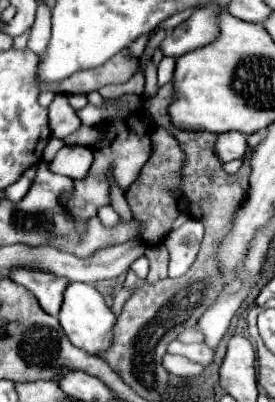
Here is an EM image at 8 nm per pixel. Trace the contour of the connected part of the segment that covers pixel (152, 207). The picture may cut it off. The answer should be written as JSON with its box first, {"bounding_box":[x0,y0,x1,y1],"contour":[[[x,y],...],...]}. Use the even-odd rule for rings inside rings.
{"bounding_box":[126,127,186,245],"contour":[[[162,127],[154,129],[152,143],[154,143],[154,151],[152,151],[150,161],[142,169],[140,179],[126,193],[132,215],[142,225],[142,241],[146,245],[162,243],[166,239],[166,235],[172,231],[174,219],[180,215],[180,209],[178,209],[178,197],[182,195],[182,191],[180,191],[180,179],[182,179],[180,169],[182,169],[184,159],[186,159],[178,141]]]}

